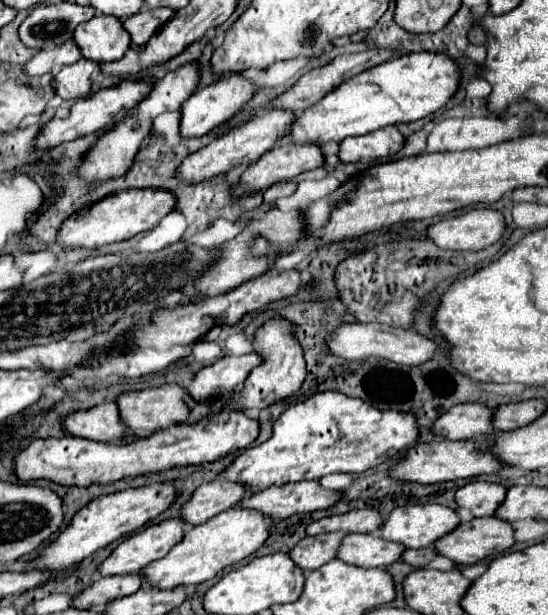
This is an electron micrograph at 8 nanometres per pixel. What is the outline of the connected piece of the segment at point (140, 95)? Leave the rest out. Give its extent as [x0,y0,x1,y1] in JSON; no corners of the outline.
[34,77,154,151]

